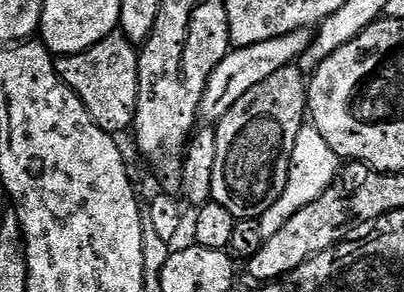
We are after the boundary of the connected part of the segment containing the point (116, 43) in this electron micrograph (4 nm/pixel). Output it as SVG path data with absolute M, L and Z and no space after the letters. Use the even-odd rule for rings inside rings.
M108 33L103 40L95 43L82 53L70 53L56 58L57 74L61 81L87 107L87 111L104 133L120 135L125 128L132 126L137 119L137 100L139 99L138 46L133 45L124 33Z

